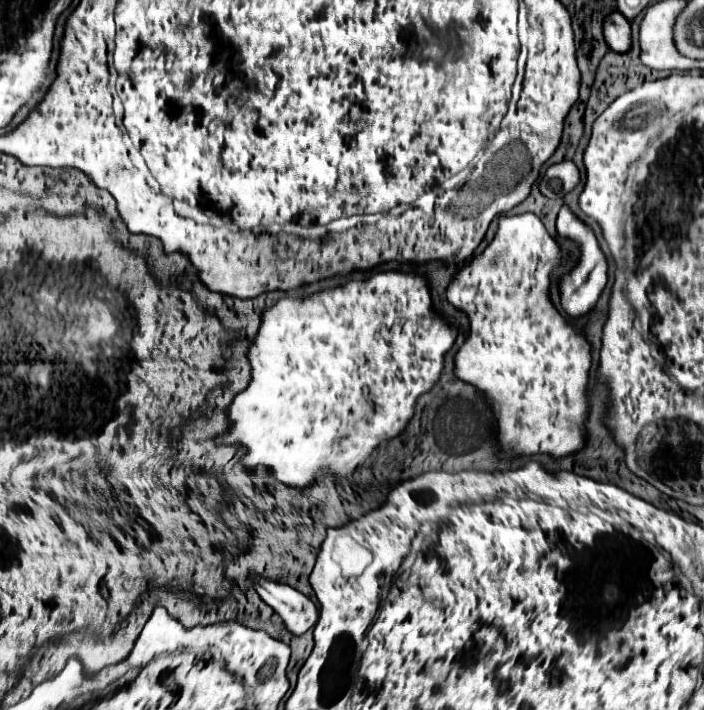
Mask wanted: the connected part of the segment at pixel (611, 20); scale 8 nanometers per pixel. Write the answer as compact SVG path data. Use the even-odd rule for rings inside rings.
M611 13L603 23L603 33L607 45L617 53L627 53L631 49L631 23L619 13Z

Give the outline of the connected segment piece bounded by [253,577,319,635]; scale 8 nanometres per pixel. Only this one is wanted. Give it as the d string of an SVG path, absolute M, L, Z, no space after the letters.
M255 577L253 583L259 597L279 613L279 617L285 621L285 627L293 635L303 635L317 623L317 607L303 593L263 577Z

